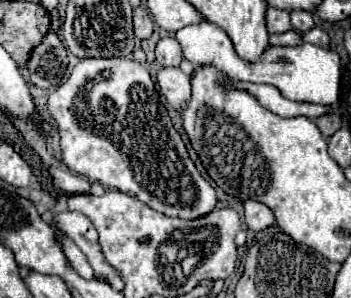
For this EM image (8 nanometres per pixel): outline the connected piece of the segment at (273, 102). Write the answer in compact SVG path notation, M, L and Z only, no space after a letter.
M236 82L236 84L232 84L232 86L254 94L264 108L268 108L270 112L274 112L274 114L278 114L278 116L284 116L284 118L292 118L292 116L318 118L318 116L322 116L322 114L326 114L326 112L332 110L332 108L328 108L328 106L318 106L318 104L308 104L308 102L292 102L292 100L286 100L274 86L266 86L266 84Z

